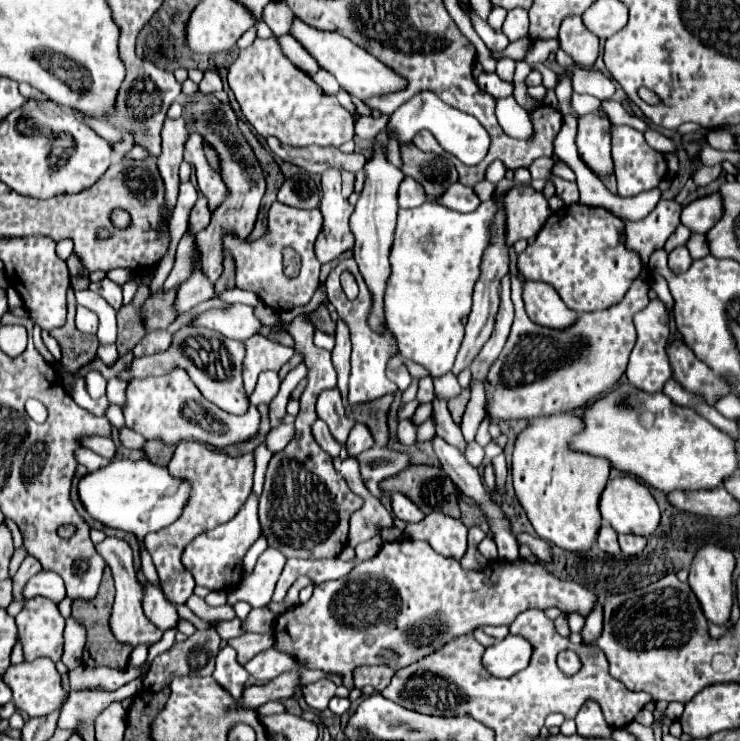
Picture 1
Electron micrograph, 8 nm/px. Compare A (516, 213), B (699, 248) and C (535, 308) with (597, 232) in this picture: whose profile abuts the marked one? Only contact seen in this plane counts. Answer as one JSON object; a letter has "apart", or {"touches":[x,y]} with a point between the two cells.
{"A":{"touches":[542,225]},"B":"apart","C":{"touches":[555,291]}}

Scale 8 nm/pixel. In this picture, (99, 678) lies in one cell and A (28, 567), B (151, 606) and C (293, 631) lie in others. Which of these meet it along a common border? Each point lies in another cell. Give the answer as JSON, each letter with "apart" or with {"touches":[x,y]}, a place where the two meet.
{"A":"apart","B":"apart","C":"apart"}

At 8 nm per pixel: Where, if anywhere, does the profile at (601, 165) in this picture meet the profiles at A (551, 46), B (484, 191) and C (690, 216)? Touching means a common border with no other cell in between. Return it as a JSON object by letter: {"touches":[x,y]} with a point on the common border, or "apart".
{"A":"apart","B":"apart","C":"apart"}

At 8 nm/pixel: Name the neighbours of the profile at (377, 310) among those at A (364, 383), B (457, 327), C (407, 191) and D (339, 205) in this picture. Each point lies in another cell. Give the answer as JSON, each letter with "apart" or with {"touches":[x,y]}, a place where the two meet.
{"A":{"touches":[370,298]},"B":{"touches":[390,270]},"C":{"touches":[398,191]},"D":{"touches":[350,227]}}

